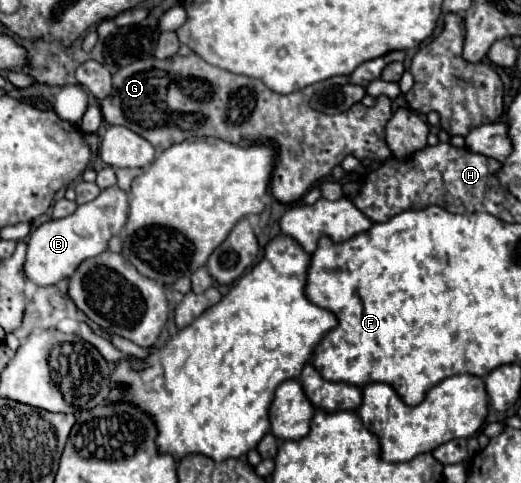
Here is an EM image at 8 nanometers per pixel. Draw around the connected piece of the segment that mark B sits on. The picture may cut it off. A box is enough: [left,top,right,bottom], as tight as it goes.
[23,186,127,286]

